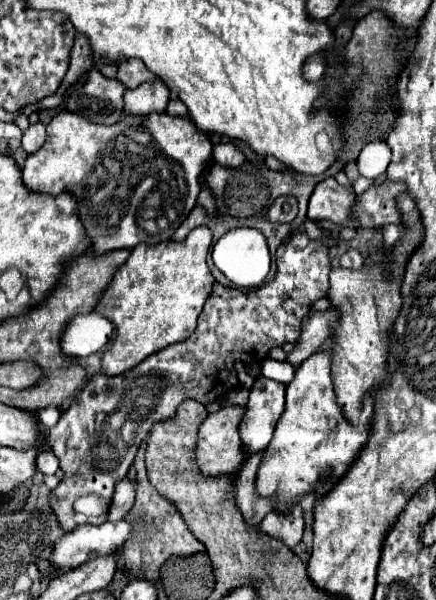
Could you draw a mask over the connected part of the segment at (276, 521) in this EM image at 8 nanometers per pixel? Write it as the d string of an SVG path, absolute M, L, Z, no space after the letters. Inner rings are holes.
M294 507L288 511L288 515L270 511L264 521L260 523L260 531L266 533L268 537L276 537L284 541L290 549L294 549L302 541L304 533L304 517L302 517L302 507Z

